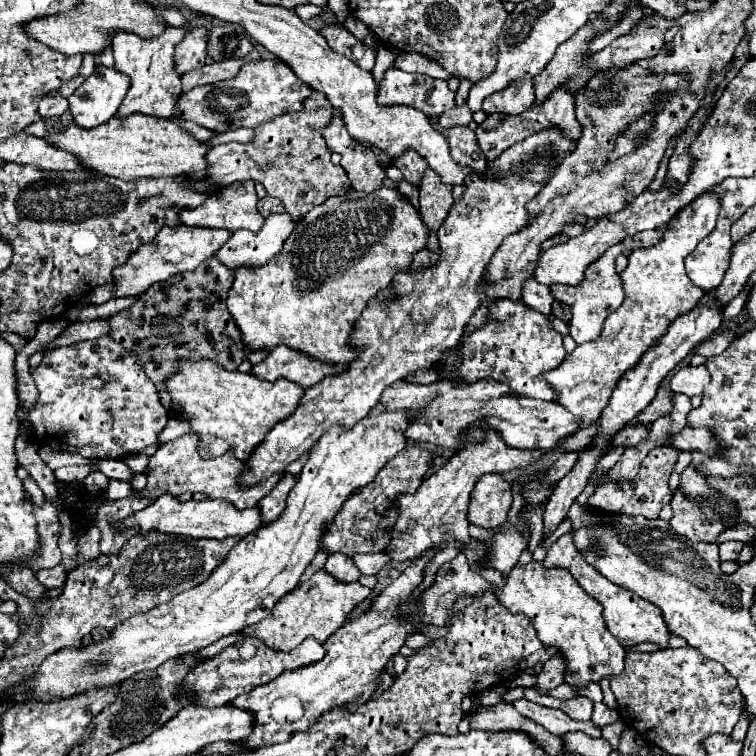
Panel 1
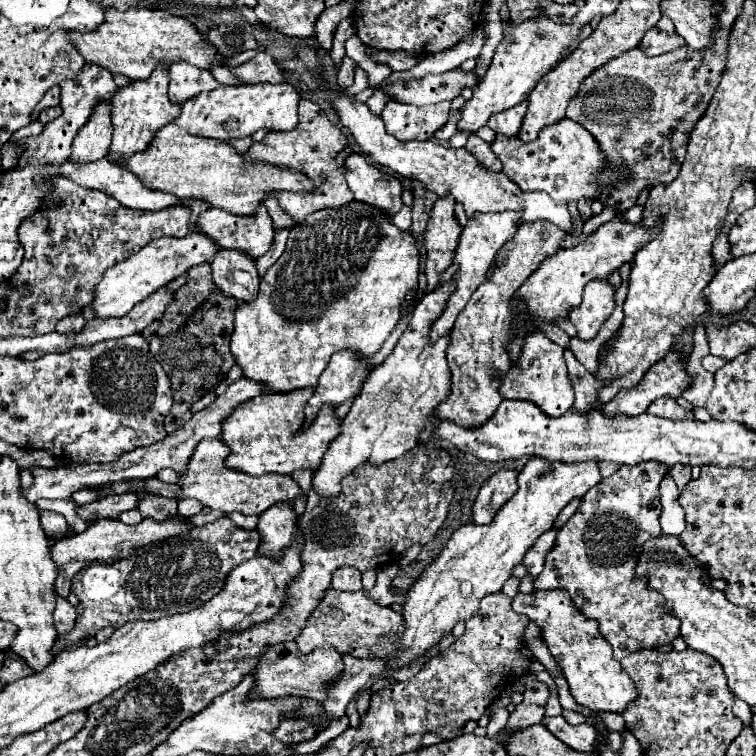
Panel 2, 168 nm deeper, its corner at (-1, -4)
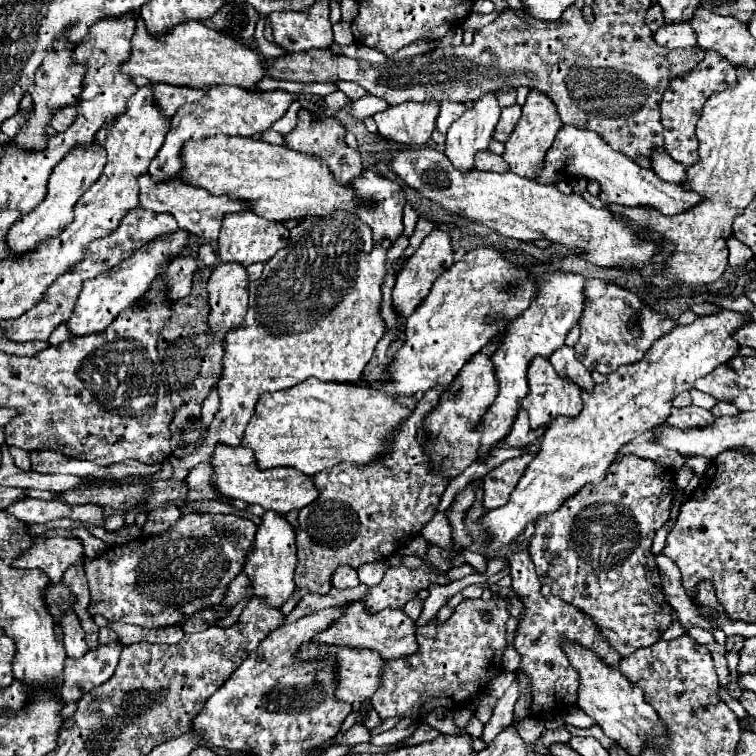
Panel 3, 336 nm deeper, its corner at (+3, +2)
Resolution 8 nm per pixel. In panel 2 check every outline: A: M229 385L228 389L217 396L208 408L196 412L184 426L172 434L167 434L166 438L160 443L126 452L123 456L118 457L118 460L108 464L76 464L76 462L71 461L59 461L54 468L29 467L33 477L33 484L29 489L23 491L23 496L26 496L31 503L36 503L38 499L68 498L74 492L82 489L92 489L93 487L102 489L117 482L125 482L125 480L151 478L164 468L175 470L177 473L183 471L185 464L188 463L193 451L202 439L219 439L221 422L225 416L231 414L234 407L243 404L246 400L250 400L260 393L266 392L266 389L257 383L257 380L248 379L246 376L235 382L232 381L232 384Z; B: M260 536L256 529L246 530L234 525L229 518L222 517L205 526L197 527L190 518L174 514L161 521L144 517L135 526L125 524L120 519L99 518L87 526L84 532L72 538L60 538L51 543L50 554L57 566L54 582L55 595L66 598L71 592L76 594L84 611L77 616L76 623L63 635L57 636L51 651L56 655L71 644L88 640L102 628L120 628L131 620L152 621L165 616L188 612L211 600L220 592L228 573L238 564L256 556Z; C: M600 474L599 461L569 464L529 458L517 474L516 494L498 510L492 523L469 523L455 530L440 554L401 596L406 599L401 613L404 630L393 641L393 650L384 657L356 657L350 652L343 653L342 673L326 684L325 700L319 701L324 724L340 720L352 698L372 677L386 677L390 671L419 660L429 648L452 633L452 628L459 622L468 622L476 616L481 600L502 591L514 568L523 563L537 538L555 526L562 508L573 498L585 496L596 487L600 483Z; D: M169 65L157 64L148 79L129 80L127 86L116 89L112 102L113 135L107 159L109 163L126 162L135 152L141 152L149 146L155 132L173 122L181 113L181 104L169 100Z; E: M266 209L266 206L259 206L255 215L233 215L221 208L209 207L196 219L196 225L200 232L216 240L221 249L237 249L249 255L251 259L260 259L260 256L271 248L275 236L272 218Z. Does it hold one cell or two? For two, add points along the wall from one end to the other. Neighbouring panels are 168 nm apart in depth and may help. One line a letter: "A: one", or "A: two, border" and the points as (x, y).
A: one
B: two, border (197, 527), (147, 543), (126, 557), (90, 563), (72, 578), (71, 591)
C: one
D: one
E: one

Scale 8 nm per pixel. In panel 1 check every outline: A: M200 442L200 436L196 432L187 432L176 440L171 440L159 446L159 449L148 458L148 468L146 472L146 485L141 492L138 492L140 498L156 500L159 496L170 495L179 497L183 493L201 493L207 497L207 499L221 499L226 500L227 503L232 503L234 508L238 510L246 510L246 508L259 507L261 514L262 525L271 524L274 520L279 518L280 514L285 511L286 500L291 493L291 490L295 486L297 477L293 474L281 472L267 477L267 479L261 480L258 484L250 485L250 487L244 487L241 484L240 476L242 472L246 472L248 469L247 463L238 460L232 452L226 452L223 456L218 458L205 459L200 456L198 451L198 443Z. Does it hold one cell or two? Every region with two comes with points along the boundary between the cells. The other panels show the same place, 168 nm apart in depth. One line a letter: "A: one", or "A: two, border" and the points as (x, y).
A: two, border (285, 473), (258, 502), (258, 505)

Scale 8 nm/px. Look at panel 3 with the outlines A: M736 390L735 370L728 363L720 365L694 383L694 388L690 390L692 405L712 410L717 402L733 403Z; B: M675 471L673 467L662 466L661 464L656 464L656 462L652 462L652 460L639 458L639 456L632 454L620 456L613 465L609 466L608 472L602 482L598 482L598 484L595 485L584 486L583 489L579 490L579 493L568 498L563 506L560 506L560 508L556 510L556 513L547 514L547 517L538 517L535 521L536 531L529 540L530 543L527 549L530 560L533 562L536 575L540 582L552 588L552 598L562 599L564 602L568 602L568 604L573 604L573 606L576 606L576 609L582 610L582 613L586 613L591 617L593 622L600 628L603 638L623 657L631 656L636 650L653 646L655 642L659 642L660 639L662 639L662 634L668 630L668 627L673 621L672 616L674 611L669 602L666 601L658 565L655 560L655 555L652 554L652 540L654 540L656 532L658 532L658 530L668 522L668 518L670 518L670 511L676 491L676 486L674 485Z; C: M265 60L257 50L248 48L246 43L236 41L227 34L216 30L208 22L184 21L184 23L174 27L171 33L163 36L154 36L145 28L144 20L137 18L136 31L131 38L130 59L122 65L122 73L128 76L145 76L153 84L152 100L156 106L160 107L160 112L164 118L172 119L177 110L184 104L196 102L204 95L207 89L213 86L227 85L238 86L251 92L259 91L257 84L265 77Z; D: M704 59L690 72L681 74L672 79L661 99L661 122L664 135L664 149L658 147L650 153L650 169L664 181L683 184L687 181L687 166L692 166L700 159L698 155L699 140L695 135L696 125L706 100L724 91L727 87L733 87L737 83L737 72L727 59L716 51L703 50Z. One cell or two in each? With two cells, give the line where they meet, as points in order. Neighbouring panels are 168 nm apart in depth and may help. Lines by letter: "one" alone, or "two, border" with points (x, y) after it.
A: two, border (694, 388), (711, 395), (717, 401)
B: one
C: two, border (152, 84), (163, 82), (203, 88), (205, 90)
D: two, border (664, 148), (669, 155), (686, 167)

